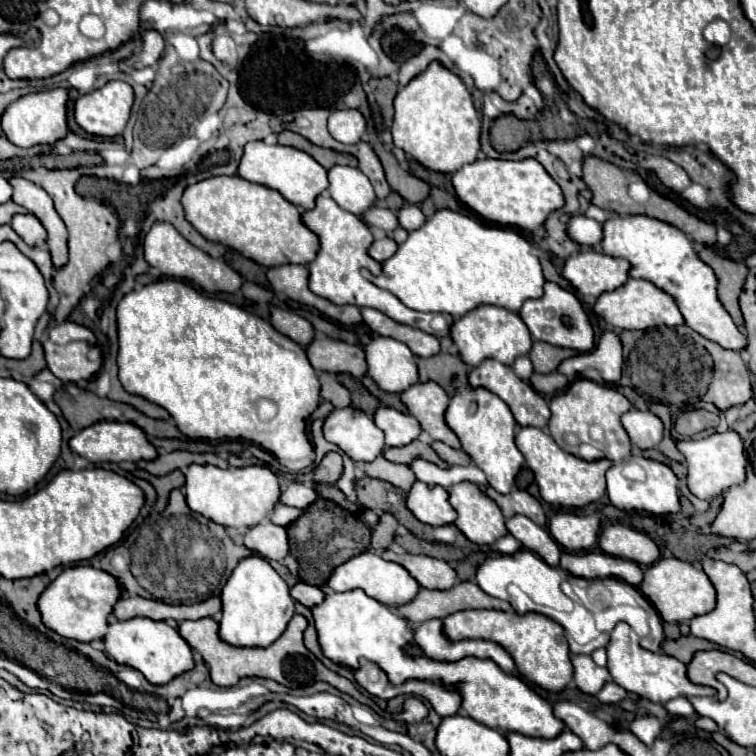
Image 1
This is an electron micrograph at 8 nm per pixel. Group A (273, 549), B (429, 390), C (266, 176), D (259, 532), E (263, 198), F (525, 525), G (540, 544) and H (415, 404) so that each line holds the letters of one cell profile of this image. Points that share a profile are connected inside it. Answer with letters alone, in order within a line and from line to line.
A D
B H
C
E
F G

